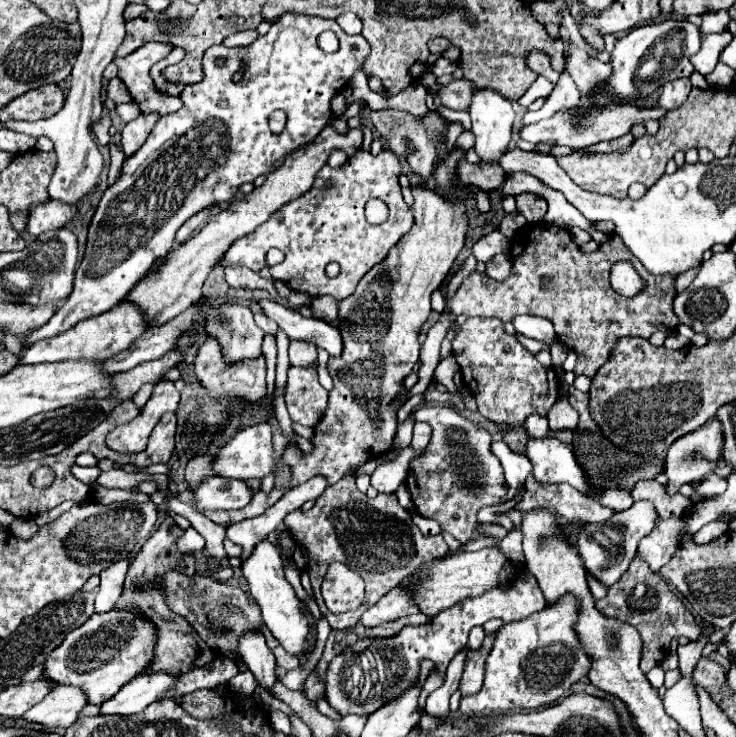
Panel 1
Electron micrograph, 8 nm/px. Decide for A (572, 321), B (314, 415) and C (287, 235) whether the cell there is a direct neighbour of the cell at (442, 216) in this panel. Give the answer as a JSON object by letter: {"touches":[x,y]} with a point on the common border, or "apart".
{"A":{"touches":[403,395]},"B":{"touches":[324,411]},"C":{"touches":[385,258]}}

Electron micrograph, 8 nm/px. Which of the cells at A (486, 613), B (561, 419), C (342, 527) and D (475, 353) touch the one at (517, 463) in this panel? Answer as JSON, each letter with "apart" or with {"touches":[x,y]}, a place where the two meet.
{"A":"apart","B":"apart","C":"apart","D":{"touches":[511,449]}}

